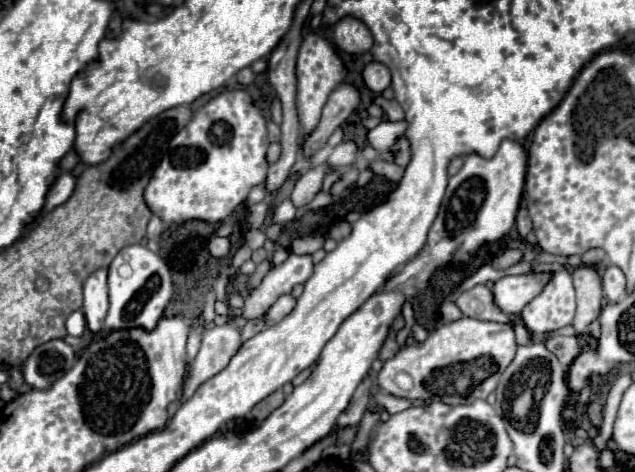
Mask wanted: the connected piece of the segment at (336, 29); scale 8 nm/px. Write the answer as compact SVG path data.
M343 17L333 25L333 41L341 51L351 55L365 53L373 45L371 31L365 27L363 21L355 17Z

